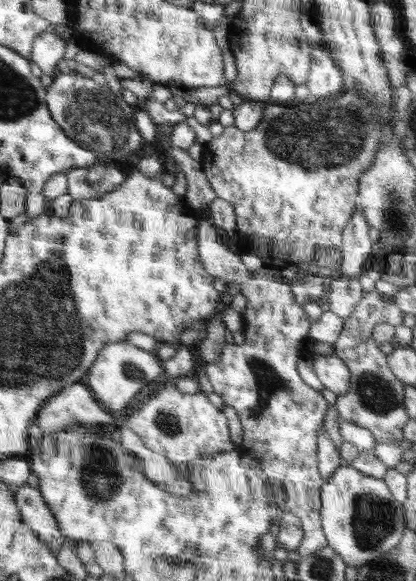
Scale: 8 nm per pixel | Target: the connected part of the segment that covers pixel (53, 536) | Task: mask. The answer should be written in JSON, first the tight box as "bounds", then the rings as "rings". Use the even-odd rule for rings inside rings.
{"bounds":[16,484,69,552],"rings":[[[29,484],[20,486],[16,492],[17,504],[21,509],[21,517],[30,529],[41,534],[41,538],[50,545],[50,549],[58,552],[69,540],[59,530],[56,518],[48,508],[41,491]]]}

